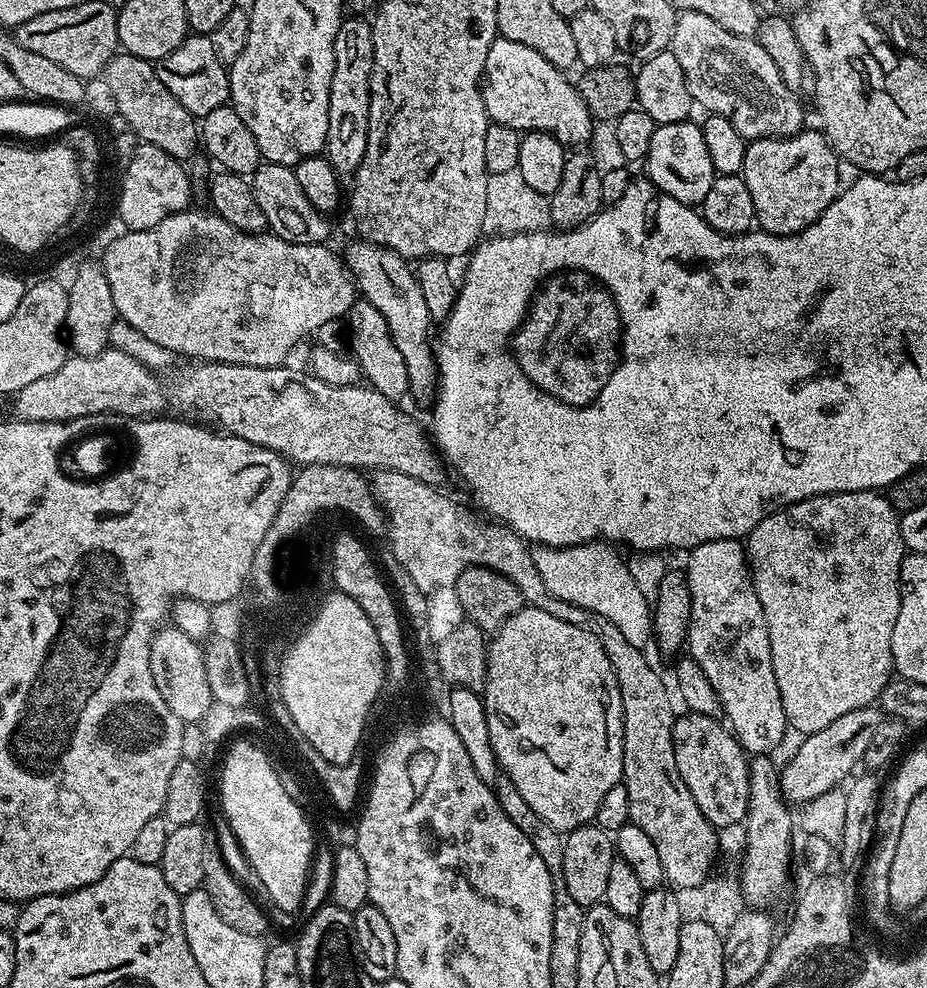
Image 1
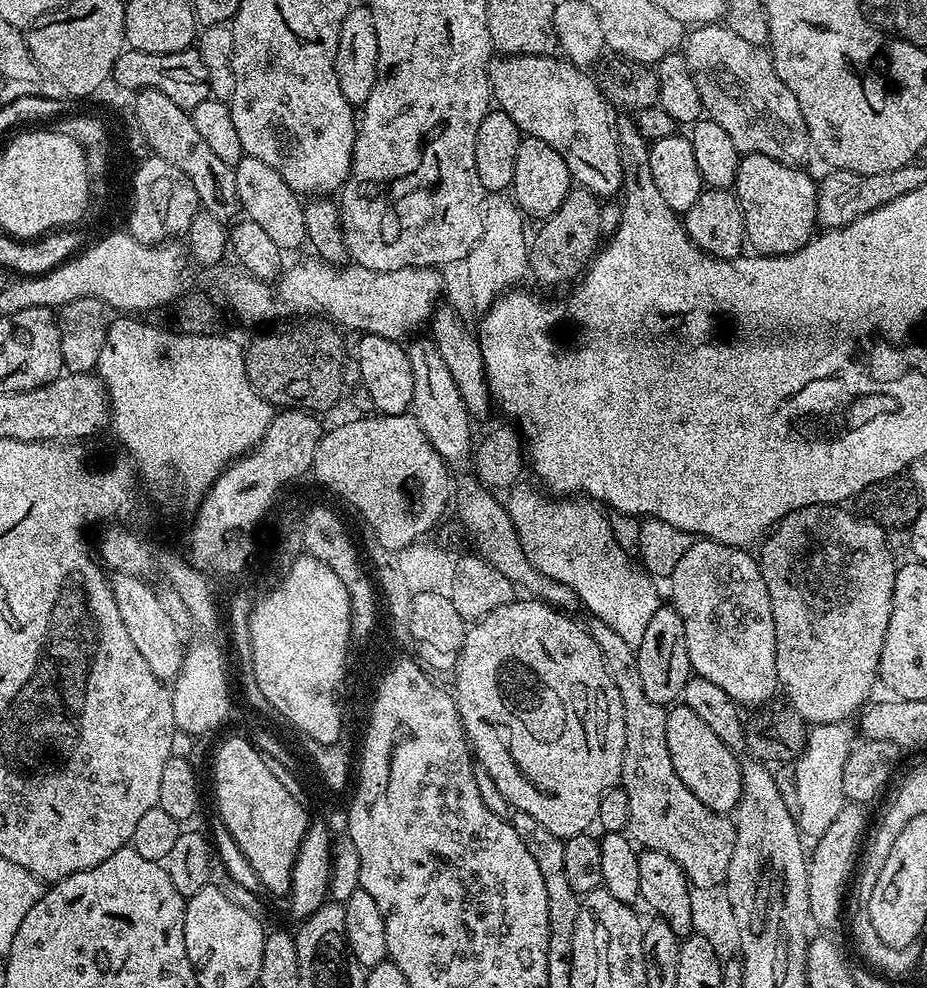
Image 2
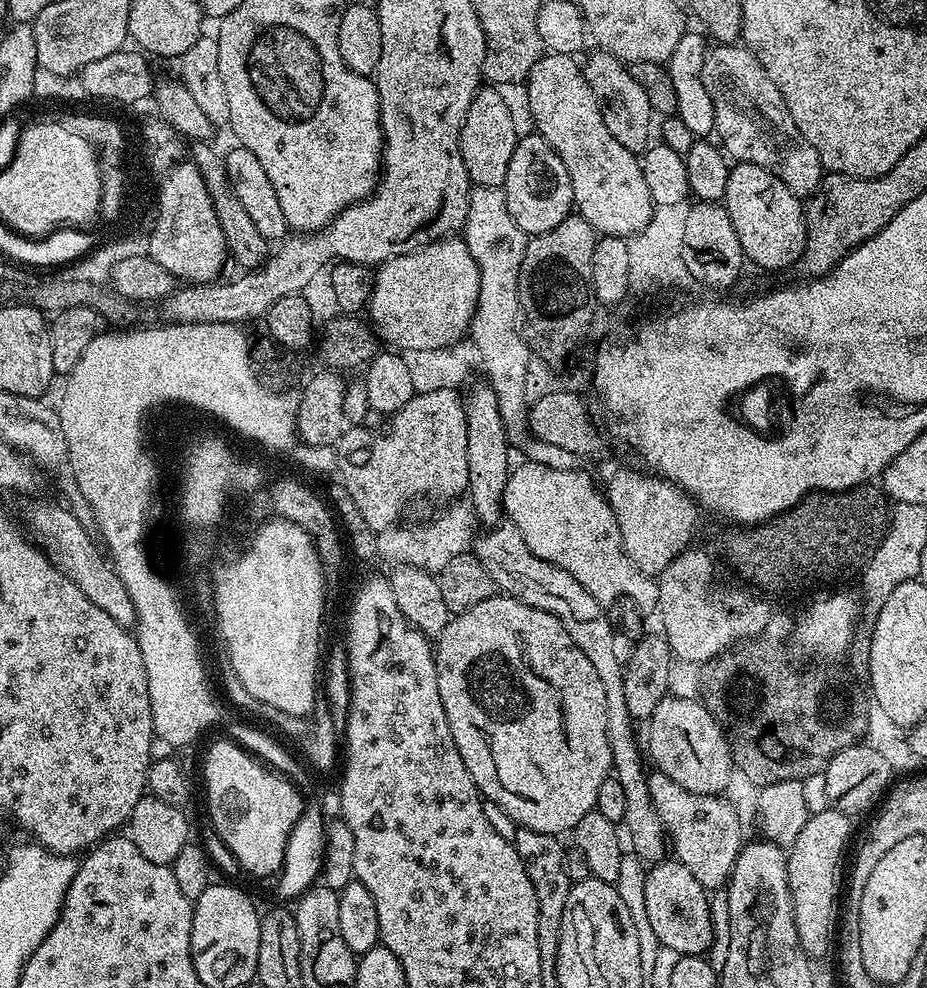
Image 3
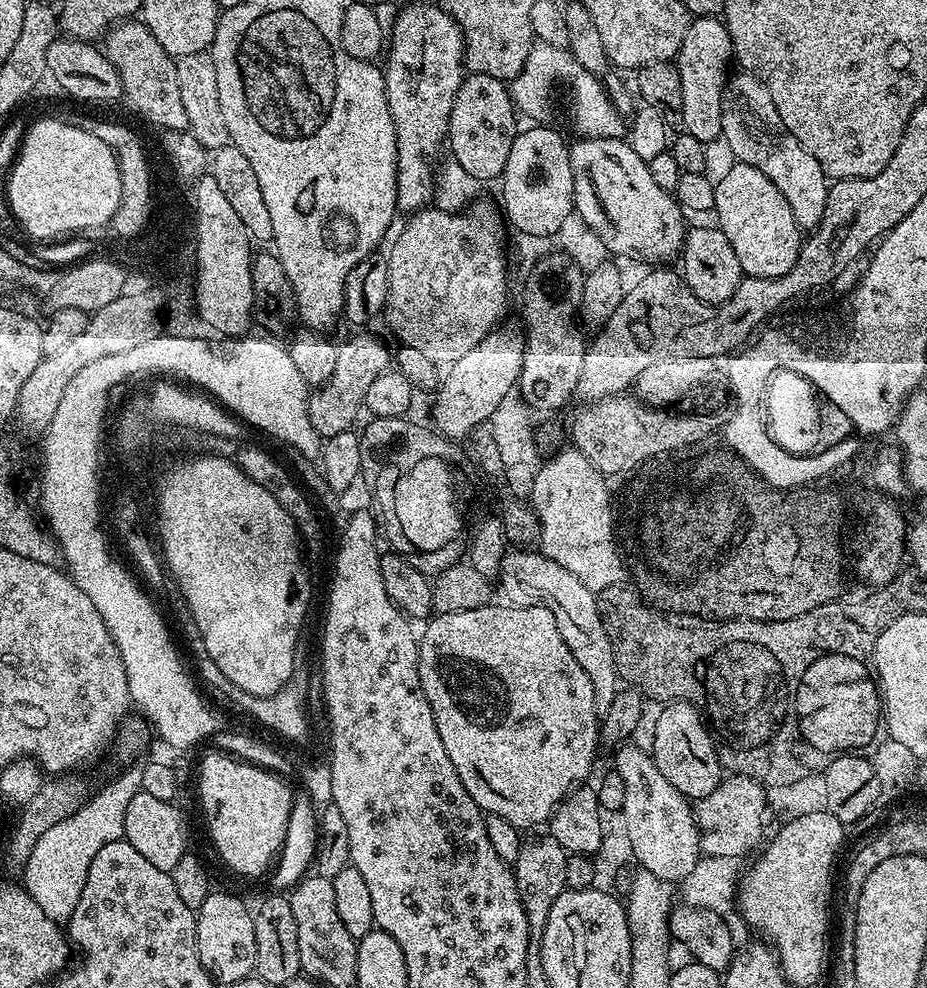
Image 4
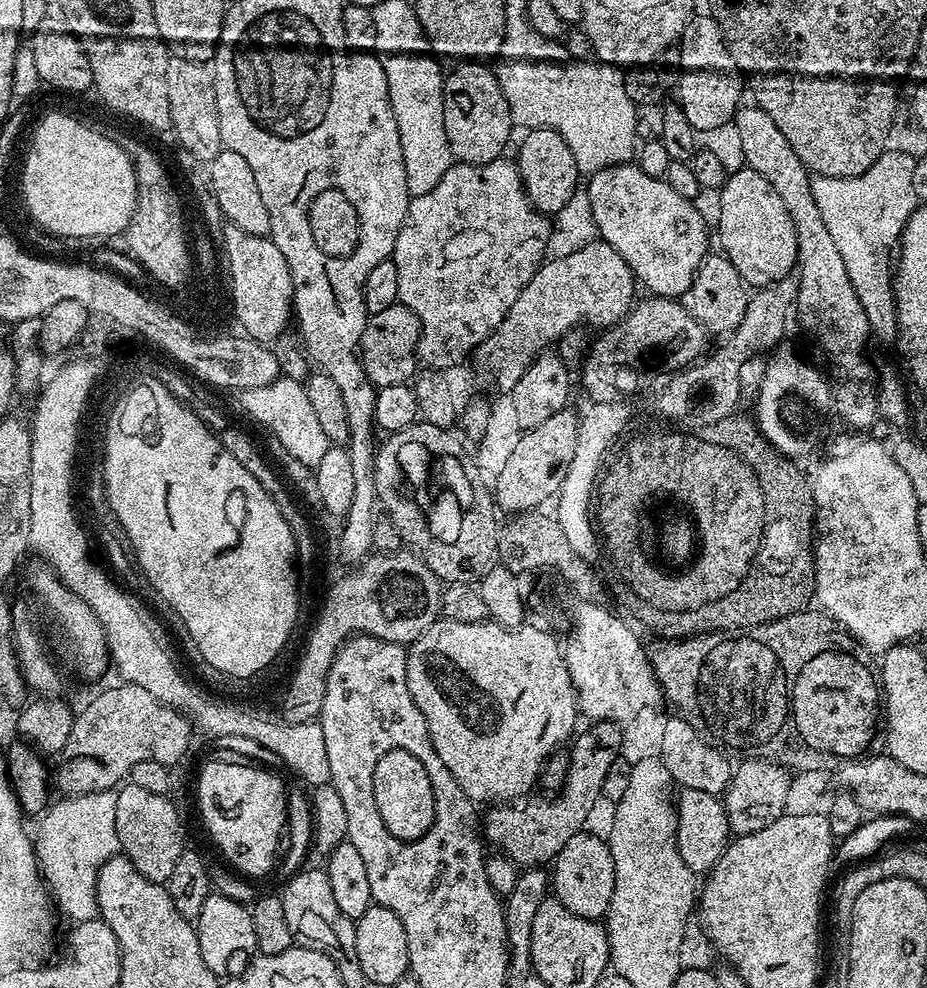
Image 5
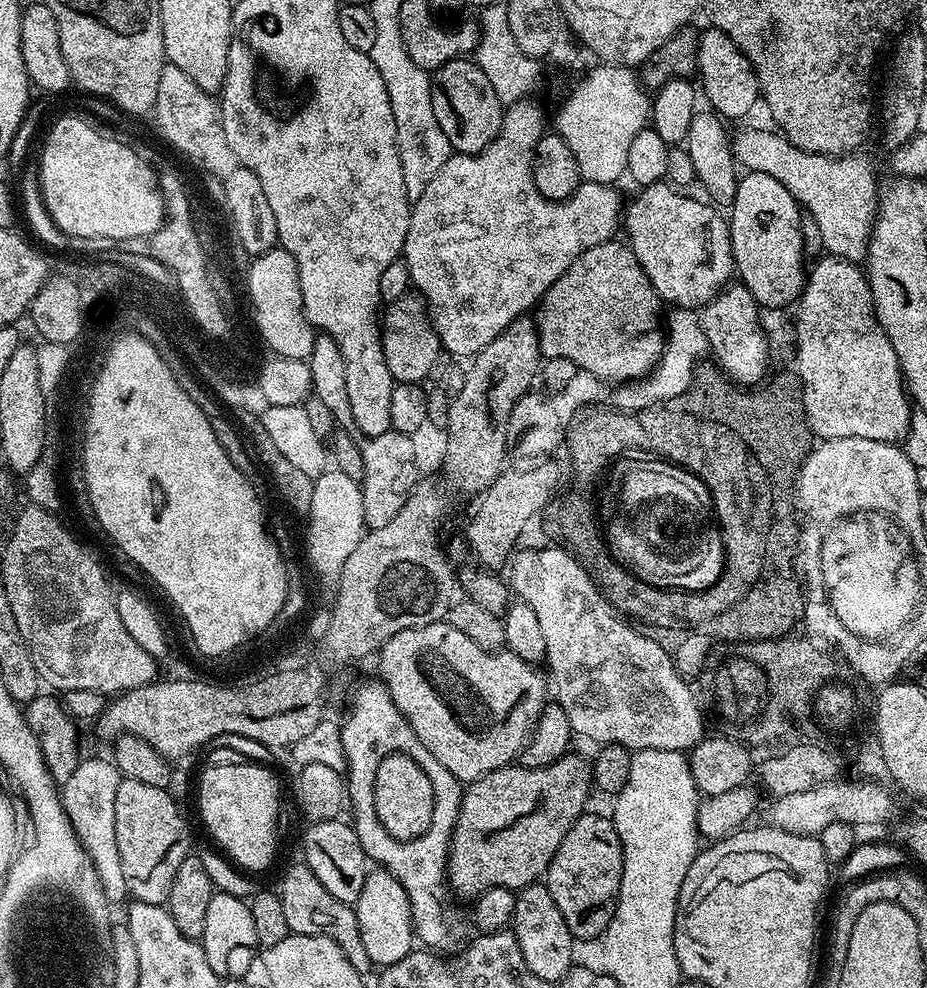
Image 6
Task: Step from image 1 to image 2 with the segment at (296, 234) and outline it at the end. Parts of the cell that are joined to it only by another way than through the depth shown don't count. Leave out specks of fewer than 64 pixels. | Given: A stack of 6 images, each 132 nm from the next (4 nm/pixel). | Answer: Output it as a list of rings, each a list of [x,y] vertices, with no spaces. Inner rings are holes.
[[[244,155],[234,167],[236,169],[234,183],[238,186],[238,198],[243,215],[249,220],[258,222],[258,226],[266,230],[266,235],[272,241],[278,242],[280,249],[305,247],[308,223],[304,217],[304,204],[301,197],[297,196],[294,190],[290,190],[286,182],[282,182],[282,174],[278,174],[274,166],[253,156]]]

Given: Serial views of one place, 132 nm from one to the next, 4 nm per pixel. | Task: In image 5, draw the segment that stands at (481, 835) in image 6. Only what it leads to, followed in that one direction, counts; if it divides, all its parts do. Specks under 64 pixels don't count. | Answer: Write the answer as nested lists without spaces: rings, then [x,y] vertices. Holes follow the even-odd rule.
[[[597,720],[587,726],[589,728],[584,733],[581,731],[571,741],[572,748],[568,752],[570,770],[559,792],[545,797],[533,795],[515,802],[500,802],[487,809],[488,817],[485,815],[482,820],[483,839],[489,845],[497,844],[500,847],[497,849],[513,864],[524,868],[551,865],[562,846],[566,846],[574,834],[585,831],[586,814],[600,796],[602,782],[606,782],[606,774],[621,755],[624,743],[624,729],[615,720]]]

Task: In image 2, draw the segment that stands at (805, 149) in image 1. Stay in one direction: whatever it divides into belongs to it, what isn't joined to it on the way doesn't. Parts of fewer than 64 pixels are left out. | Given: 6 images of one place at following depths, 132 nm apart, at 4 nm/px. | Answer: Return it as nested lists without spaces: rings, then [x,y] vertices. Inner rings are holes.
[[[750,152],[740,157],[738,178],[734,191],[740,200],[742,214],[744,215],[744,234],[749,245],[752,244],[761,256],[785,256],[798,251],[812,241],[818,228],[816,218],[816,189],[817,181],[811,180],[800,166],[774,162],[774,158],[766,158],[766,154]]]

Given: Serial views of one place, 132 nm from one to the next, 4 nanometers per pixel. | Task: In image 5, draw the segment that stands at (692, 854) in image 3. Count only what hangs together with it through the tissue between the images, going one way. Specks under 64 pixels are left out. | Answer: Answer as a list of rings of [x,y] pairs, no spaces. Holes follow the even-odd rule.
[[[744,758],[735,765],[731,780],[722,793],[722,803],[728,818],[728,831],[733,837],[754,834],[762,826],[770,826],[779,816],[785,815],[784,803],[792,776],[789,769],[768,760]]]

